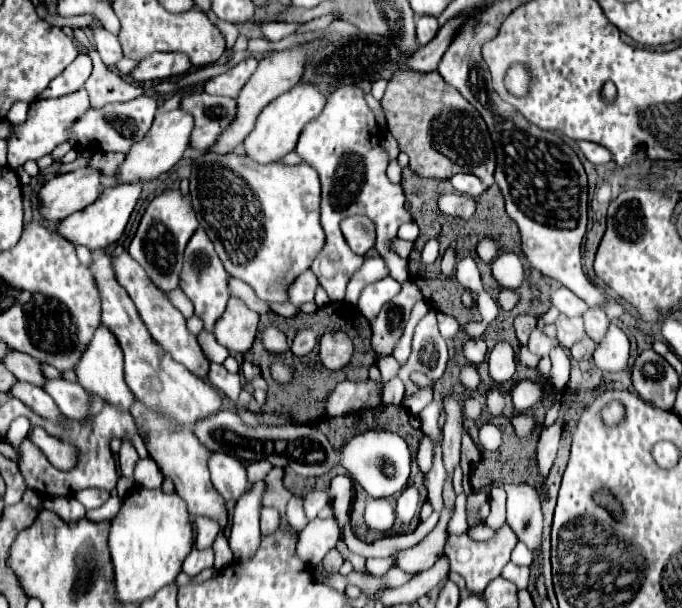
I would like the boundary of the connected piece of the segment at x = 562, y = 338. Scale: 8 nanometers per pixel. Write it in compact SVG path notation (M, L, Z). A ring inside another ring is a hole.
M560 314L556 320L556 328L558 328L558 342L564 348L572 348L580 338L586 336L582 318L568 318Z

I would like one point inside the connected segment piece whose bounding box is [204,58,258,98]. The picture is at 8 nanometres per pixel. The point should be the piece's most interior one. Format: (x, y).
(228, 83)

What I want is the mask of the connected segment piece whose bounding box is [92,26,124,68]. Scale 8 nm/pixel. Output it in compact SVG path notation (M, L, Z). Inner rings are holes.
M92 28L92 36L94 36L94 46L96 50L100 52L102 56L102 62L108 66L108 68L114 68L116 62L124 56L122 54L122 48L120 48L120 42L116 36L112 36L108 30L104 28Z

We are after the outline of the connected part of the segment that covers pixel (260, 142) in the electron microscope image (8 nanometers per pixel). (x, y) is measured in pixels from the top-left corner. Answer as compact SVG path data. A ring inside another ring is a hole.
M314 84L294 86L290 92L278 96L260 112L254 130L244 140L244 154L258 164L280 162L288 152L292 152L296 148L296 142L298 142L298 136L300 136L304 124L314 120L322 112L324 104L326 104L326 98L318 92L318 88Z

